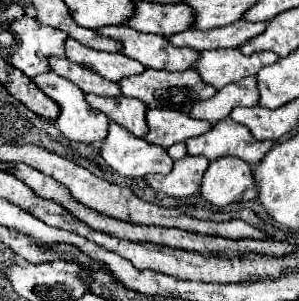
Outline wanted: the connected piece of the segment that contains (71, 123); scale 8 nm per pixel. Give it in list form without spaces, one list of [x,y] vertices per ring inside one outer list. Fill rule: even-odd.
[[[50,71],[50,73],[38,75],[38,77],[34,79],[34,83],[36,83],[48,97],[52,97],[52,99],[60,105],[60,117],[54,121],[54,125],[62,131],[64,137],[68,137],[68,139],[72,139],[72,141],[82,141],[82,143],[94,143],[94,141],[102,141],[102,139],[108,135],[108,123],[110,123],[110,119],[108,119],[102,111],[90,107],[90,105],[86,103],[86,99],[84,99],[82,89],[76,87],[72,81],[68,81],[68,79],[60,77],[60,75],[56,75],[54,71]]]

